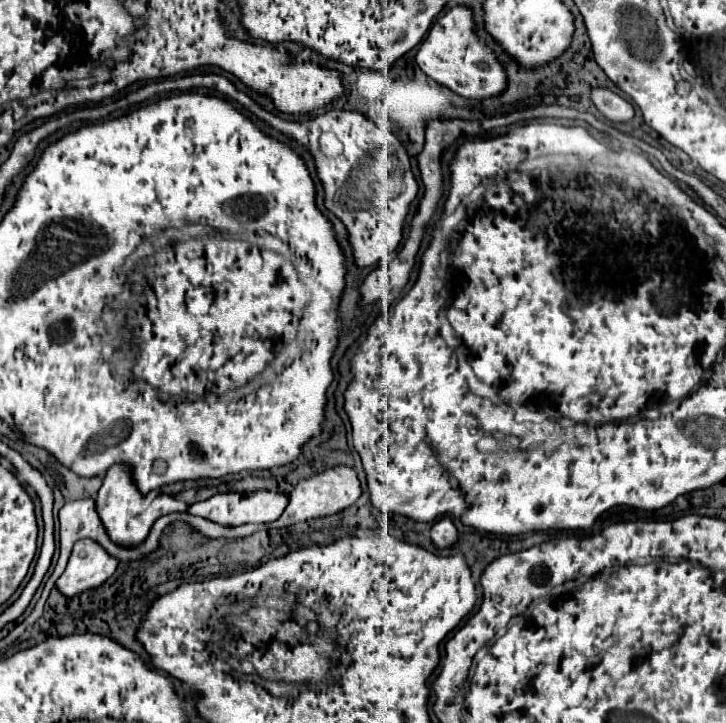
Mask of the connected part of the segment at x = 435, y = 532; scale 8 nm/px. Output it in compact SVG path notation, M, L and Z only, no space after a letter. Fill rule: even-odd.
M443 517L441 521L437 521L431 527L431 541L437 549L451 547L457 541L457 527L453 525L453 521L449 517Z

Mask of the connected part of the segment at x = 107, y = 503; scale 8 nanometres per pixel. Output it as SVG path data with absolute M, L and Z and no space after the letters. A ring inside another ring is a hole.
M113 465L103 479L99 495L95 497L95 509L99 513L99 519L103 521L103 527L107 529L107 535L113 541L117 541L117 545L131 547L131 545L141 545L147 539L151 525L159 517L167 513L183 513L187 511L187 505L161 491L151 491L147 495L141 495L137 487L131 483L131 473L127 473L127 467Z

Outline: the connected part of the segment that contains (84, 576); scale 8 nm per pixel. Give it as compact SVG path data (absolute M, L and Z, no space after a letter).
M79 541L73 547L67 569L57 579L55 587L65 597L81 595L83 591L103 585L115 573L117 563L119 561L107 555L105 549L95 541Z

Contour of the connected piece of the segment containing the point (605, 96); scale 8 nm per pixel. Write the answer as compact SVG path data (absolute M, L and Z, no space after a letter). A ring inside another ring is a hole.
M593 89L591 101L595 103L597 111L611 123L629 123L635 117L633 105L609 89Z

